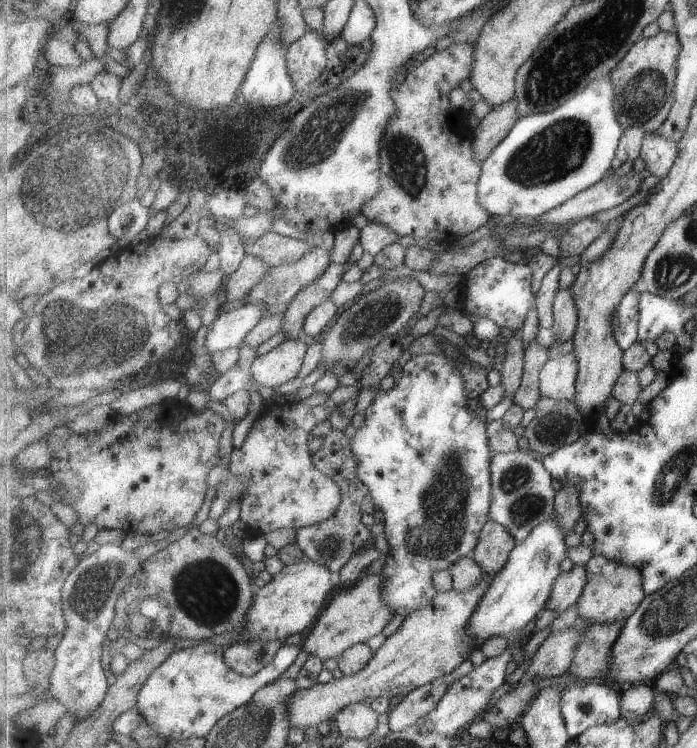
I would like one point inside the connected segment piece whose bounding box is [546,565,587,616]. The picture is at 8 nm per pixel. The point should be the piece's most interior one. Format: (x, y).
(568, 589)

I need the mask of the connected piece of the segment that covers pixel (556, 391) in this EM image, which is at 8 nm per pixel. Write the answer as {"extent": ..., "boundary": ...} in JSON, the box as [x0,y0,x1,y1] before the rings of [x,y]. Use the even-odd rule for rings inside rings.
{"extent":[540,350,578,402],"boundary":[[[574,350],[569,354],[552,354],[540,374],[540,391],[543,398],[574,402],[577,394],[578,360]]]}

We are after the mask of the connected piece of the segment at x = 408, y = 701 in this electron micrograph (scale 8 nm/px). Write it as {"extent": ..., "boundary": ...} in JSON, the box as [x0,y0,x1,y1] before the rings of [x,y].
{"extent":[388,681,449,731],"boundary":[[[437,681],[409,692],[395,710],[388,712],[389,729],[402,731],[417,724],[419,720],[437,708],[439,701],[446,695],[449,688],[449,685]]]}

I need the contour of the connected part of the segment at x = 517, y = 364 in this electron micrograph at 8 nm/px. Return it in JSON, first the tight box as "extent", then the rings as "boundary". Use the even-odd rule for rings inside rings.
{"extent":[501,334,525,399],"boundary":[[[514,334],[508,338],[508,341],[504,341],[506,345],[506,355],[502,366],[502,382],[501,386],[505,388],[505,396],[513,399],[515,394],[519,392],[521,383],[523,382],[524,375],[524,352],[525,344],[521,340],[521,336]]]}

